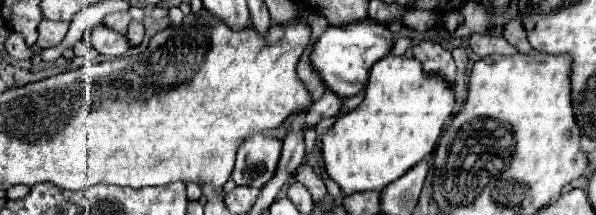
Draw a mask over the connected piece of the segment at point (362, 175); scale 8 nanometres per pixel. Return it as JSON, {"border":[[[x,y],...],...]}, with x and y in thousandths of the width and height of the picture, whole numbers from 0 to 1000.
{"border":[[[649,256],[633,284],[619,349],[619,395],[609,470],[589,526],[576,535],[542,628],[542,740],[552,823],[572,870],[576,898],[599,898],[619,879],[646,879],[653,851],[683,805],[710,730],[716,730],[750,563],[763,507],[763,423],[740,349],[720,349],[696,265]]]}

